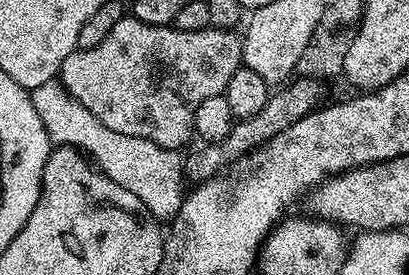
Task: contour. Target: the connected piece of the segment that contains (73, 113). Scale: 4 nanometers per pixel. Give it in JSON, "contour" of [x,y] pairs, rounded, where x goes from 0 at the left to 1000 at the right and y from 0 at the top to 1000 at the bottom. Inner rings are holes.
{"contour":[[[142,298],[103,305],[73,324],[73,338],[81,385],[125,513],[144,531],[188,531],[196,553],[220,571],[242,622],[276,647],[286,676],[345,720],[381,800],[408,807],[433,778],[452,709],[450,571],[435,549],[396,538],[384,531],[384,516],[364,516],[342,495],[267,473],[267,458],[218,415],[218,400],[186,371]]]}

